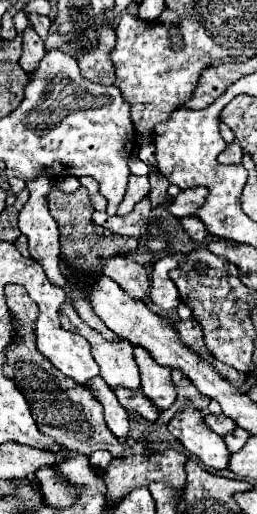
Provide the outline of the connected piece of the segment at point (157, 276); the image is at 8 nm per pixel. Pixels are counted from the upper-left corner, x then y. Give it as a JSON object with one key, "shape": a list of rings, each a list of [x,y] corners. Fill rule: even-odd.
{"shape":[[[175,255],[155,261],[155,267],[151,271],[149,299],[159,309],[169,311],[169,309],[175,309],[181,303],[181,299],[177,299],[177,287],[169,277],[169,271],[177,265],[179,265],[179,261],[175,261]]]}

